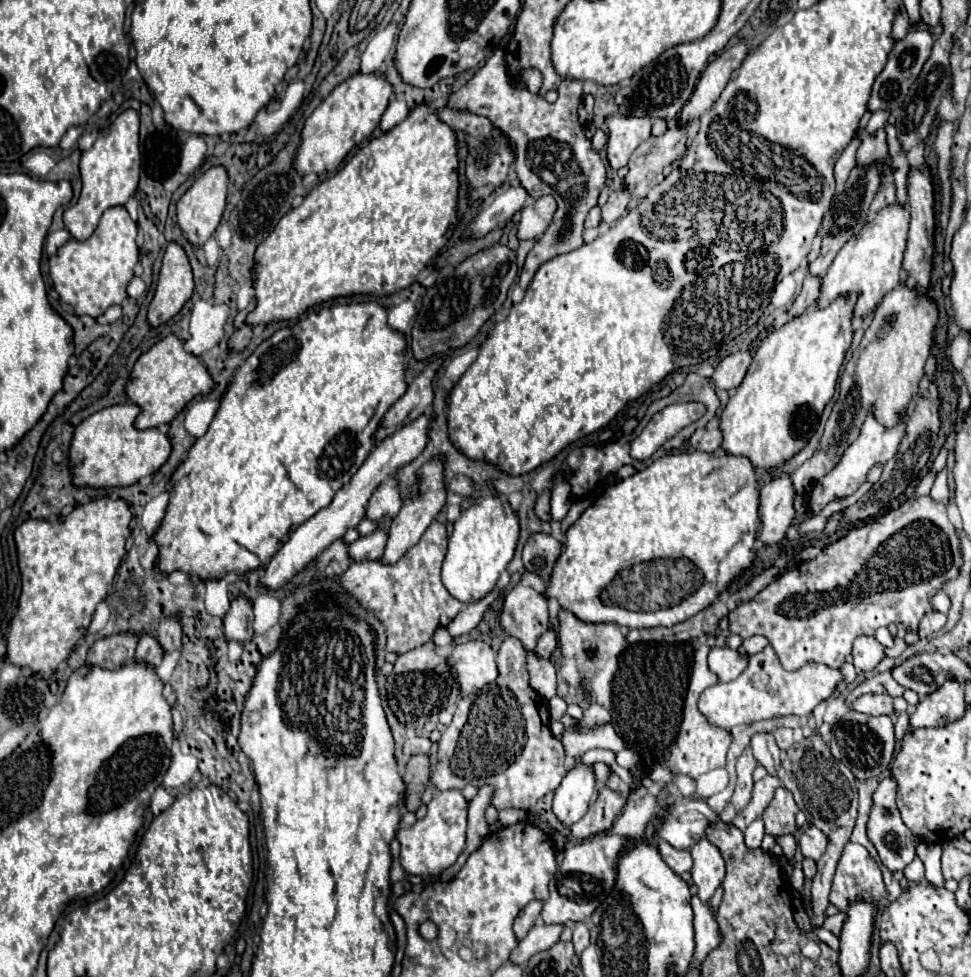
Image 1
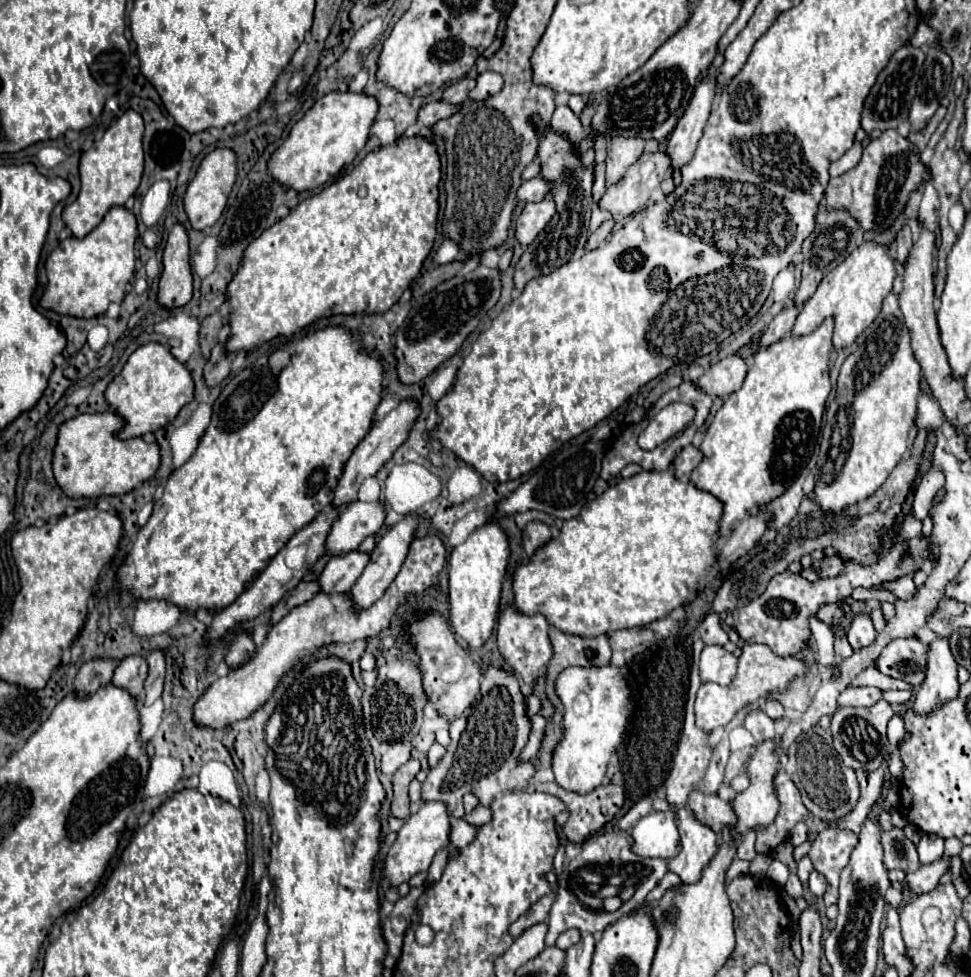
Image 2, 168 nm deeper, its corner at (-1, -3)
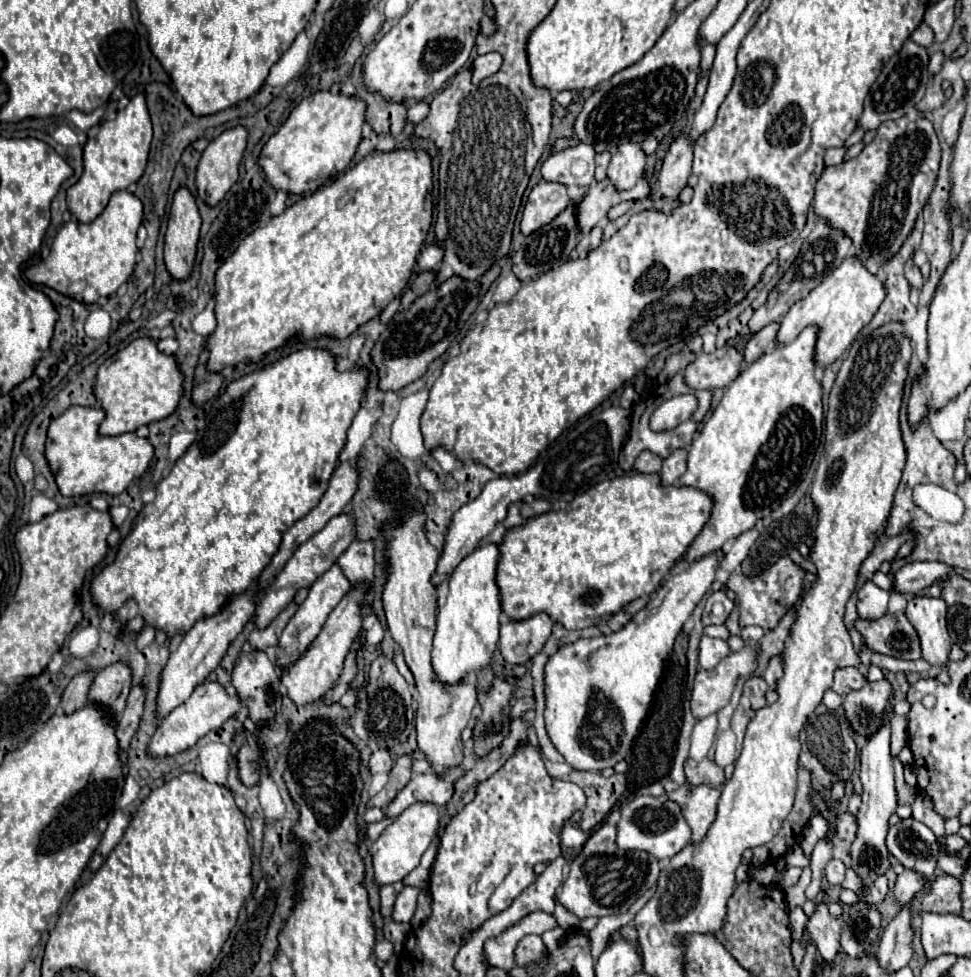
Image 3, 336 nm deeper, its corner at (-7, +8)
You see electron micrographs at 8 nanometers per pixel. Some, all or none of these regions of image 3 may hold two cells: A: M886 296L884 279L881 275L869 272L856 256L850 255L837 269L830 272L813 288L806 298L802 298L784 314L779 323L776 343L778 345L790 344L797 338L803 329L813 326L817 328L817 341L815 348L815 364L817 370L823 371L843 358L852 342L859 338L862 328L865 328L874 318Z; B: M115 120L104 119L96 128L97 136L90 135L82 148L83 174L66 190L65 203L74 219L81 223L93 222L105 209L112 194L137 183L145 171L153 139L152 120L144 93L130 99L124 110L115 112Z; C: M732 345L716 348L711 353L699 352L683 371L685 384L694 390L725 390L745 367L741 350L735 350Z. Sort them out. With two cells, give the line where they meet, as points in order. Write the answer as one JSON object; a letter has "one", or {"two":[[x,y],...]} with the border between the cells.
{"A":"one","B":"one","C":"one"}

